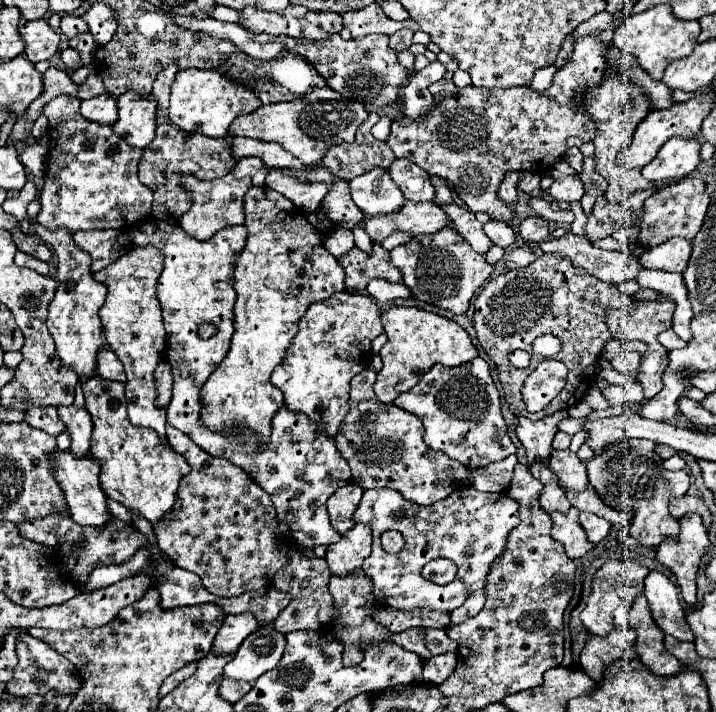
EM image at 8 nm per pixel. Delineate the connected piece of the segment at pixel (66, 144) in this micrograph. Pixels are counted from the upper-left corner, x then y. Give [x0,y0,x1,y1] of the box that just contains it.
[37,95,153,233]

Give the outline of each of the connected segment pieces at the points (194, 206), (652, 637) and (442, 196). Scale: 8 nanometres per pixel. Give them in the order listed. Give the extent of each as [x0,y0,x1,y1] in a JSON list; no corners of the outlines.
[[179,175,251,241],[629,595,681,675],[431,177,453,205]]

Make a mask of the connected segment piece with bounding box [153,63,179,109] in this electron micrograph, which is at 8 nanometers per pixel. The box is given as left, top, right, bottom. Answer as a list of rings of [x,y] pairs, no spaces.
[[[171,63],[167,69],[163,69],[157,75],[157,79],[153,83],[153,97],[155,97],[155,101],[159,103],[161,109],[167,109],[169,107],[169,87],[171,87],[177,71],[179,71],[179,67],[175,63]]]

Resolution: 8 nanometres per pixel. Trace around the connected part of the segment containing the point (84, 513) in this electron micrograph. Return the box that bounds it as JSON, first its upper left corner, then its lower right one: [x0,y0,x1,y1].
[51,451,111,527]

